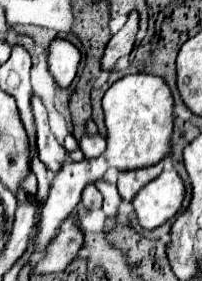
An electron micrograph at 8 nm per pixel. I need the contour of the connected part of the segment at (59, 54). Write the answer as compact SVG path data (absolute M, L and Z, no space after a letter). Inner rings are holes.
M52 39L50 47L48 47L48 69L54 77L54 81L62 87L68 89L70 83L76 77L78 65L80 65L80 51L66 39Z

